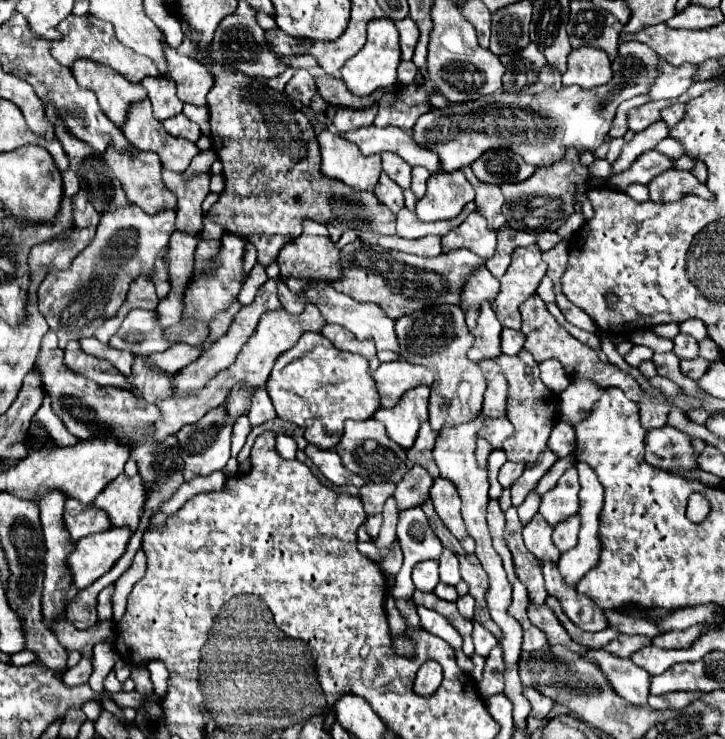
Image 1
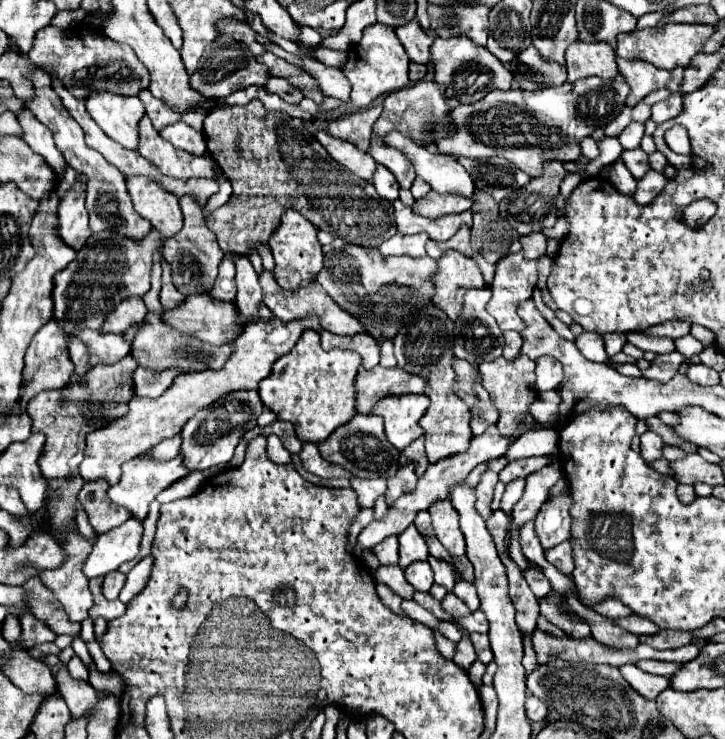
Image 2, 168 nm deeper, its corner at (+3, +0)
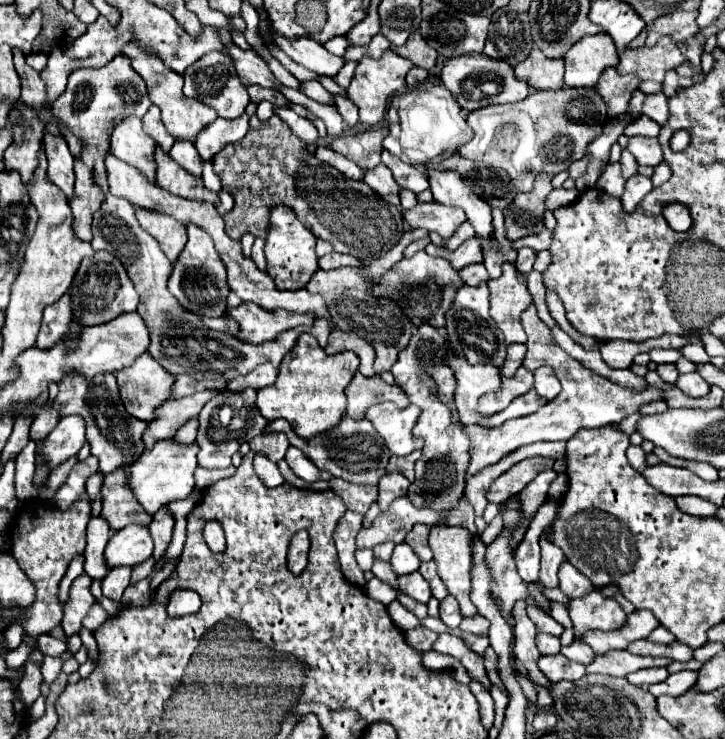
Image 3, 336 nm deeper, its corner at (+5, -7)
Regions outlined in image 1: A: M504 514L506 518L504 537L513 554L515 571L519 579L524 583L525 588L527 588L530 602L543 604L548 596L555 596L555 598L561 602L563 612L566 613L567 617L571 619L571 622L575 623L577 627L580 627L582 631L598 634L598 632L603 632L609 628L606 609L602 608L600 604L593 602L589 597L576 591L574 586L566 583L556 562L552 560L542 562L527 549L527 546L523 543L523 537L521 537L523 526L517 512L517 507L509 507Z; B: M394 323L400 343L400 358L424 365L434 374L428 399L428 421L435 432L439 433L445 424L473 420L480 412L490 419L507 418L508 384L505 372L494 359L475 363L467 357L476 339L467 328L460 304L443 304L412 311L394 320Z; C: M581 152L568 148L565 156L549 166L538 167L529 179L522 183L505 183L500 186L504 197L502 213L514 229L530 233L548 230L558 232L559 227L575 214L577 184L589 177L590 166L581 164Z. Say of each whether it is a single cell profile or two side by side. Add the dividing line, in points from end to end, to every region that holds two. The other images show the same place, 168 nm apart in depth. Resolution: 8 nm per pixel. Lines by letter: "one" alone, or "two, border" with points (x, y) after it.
A: two, border (542, 562), (541, 571), (544, 587), (548, 595)
B: two, border (478, 363), (486, 380), (486, 387), (481, 401), (482, 411)
C: one

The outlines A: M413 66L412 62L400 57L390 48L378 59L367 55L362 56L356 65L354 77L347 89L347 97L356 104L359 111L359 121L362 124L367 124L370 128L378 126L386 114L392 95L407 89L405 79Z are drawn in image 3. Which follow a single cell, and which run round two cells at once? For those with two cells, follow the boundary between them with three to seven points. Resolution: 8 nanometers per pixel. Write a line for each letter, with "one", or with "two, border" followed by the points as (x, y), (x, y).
A: one

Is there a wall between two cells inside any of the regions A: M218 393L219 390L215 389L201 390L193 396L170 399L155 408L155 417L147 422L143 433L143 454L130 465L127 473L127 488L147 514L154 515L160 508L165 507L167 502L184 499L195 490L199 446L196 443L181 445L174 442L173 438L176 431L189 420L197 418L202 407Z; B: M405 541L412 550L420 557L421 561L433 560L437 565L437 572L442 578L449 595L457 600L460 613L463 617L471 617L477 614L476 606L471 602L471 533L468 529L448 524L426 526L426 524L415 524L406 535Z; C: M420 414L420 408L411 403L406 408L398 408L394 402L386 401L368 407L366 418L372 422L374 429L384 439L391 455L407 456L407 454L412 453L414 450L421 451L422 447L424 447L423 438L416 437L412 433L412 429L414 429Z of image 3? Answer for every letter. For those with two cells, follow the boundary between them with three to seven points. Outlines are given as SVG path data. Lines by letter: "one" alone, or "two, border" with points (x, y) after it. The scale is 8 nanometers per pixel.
A: two, border (172, 439), (160, 439), (148, 450), (144, 451)
B: two, border (431, 527), (428, 532), (428, 545), (433, 558)
C: one

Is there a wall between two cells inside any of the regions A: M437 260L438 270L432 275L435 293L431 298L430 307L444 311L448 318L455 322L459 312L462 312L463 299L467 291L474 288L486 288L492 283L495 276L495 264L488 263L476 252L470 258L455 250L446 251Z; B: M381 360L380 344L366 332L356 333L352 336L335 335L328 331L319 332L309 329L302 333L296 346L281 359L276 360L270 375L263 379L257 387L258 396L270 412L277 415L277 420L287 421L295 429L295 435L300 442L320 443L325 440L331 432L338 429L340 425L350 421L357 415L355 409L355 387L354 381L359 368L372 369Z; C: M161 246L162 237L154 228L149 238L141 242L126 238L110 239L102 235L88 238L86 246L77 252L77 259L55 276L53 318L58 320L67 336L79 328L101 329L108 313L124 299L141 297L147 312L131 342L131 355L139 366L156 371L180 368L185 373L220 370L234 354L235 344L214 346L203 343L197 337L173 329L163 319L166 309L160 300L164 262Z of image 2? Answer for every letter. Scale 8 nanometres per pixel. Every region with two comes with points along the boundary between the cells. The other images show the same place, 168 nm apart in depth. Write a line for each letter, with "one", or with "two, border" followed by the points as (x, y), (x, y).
A: two, border (472, 258), (475, 260), (481, 276), (487, 285)
B: two, border (319, 332), (320, 343), (326, 350), (330, 348), (354, 350), (359, 355), (361, 365)
C: two, border (159, 247), (152, 253), (150, 286), (142, 297)

